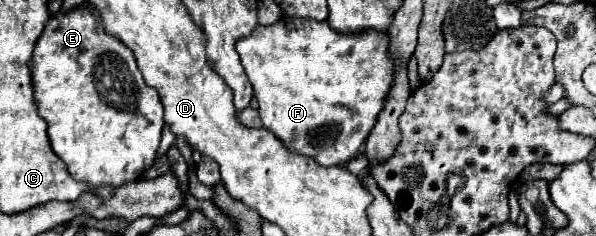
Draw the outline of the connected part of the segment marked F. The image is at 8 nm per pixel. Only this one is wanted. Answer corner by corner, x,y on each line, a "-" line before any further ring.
282,16
278,20
278,24
270,24
270,26
256,26
254,32
250,32
250,36
244,36
242,40
238,40
236,44
236,50
242,58
242,66
254,86
254,96
260,104
258,112
260,112
260,118
262,118
262,124
266,130
270,130
286,148
290,148
290,152
298,152
302,156
312,156
312,160
316,160
318,164
322,166
344,166
348,164
352,158
356,158
360,154
360,148
362,144
366,142
372,126
376,124
376,118
378,118
378,112
384,108
384,102
386,102
386,94
390,90
390,84
392,84
392,74
394,74
394,60
390,58
388,54
388,36
382,34
382,32
374,32
374,30
368,30
368,32
360,32
360,34
340,34
340,32
334,32
328,22
318,22
318,20
306,20
306,18
286,18

